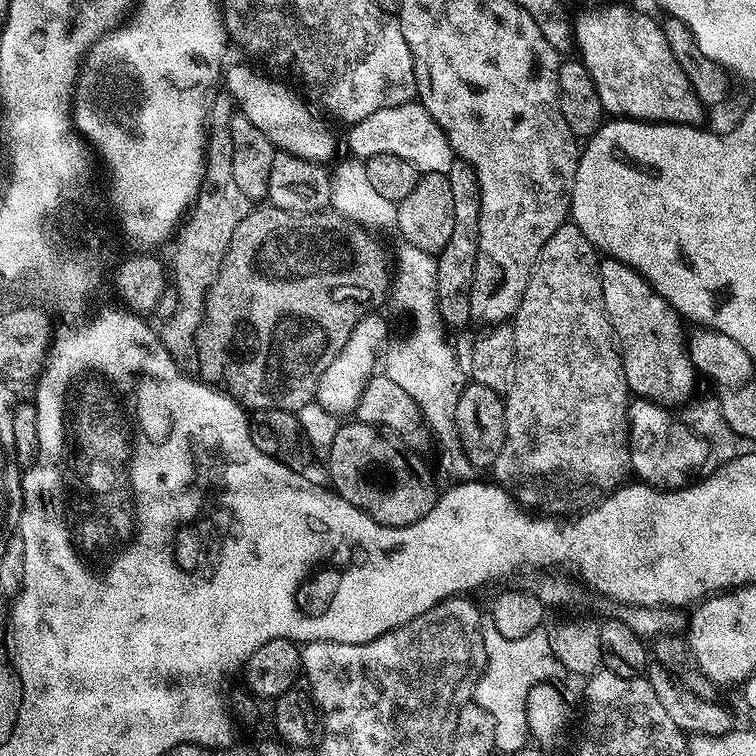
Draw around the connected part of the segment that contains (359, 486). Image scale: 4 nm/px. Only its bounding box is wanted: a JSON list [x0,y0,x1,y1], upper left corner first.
[326,422,438,528]

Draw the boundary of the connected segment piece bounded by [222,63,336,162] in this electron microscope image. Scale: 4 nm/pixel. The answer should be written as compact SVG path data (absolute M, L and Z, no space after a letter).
M244 64L227 65L223 73L223 83L226 91L232 97L235 107L270 138L270 142L276 145L282 152L289 152L291 156L297 156L303 160L315 160L328 162L328 159L336 152L336 140L332 132L287 88L276 80L267 80L259 76L252 68Z

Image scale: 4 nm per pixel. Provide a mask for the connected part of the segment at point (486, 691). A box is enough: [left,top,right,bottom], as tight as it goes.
[474,622,558,754]

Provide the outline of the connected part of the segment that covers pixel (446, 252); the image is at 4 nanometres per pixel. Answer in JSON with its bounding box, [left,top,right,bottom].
[436,158,480,324]

